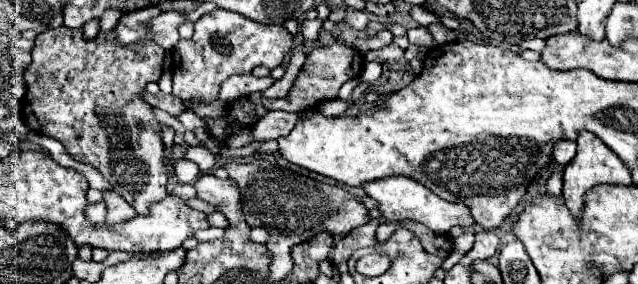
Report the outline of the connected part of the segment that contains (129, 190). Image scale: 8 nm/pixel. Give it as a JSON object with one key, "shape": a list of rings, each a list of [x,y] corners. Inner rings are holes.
{"shape":[[[60,26],[60,28],[54,28],[54,30],[48,30],[48,32],[42,32],[36,36],[36,46],[32,48],[32,64],[30,68],[26,70],[26,84],[28,84],[28,90],[26,90],[26,96],[24,96],[24,122],[28,124],[30,130],[38,132],[38,134],[44,134],[44,136],[52,136],[56,140],[60,140],[64,144],[64,148],[68,150],[68,154],[78,160],[78,162],[84,162],[84,164],[90,164],[94,166],[110,184],[112,184],[112,190],[114,192],[120,192],[120,196],[130,202],[130,206],[134,206],[136,214],[140,216],[146,216],[146,212],[150,210],[150,204],[156,204],[160,200],[164,200],[168,196],[166,192],[166,180],[168,180],[168,174],[166,174],[166,164],[164,164],[164,144],[162,144],[162,136],[160,132],[156,130],[156,118],[152,116],[152,108],[138,96],[138,90],[142,92],[142,88],[148,84],[148,82],[158,82],[160,74],[162,74],[162,60],[164,60],[164,50],[150,40],[150,44],[138,44],[138,48],[122,48],[122,44],[118,44],[114,40],[114,32],[98,32],[98,36],[94,40],[86,40],[82,28],[74,30],[74,28],[66,28],[66,26]]]}

